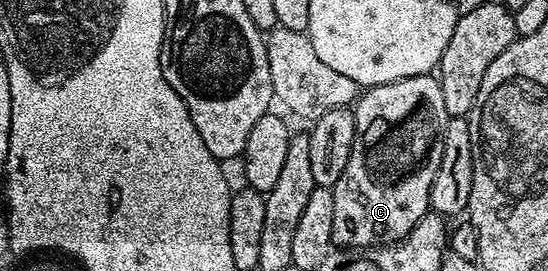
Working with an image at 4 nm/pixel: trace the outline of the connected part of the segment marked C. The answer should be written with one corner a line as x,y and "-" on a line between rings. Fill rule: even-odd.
433,75
370,85
357,97
352,111
355,139
343,175
331,186
335,199
333,244
343,249
360,250
391,245
402,241
415,223
430,212
431,183
435,183
443,159
443,131
450,118
443,107
443,87

